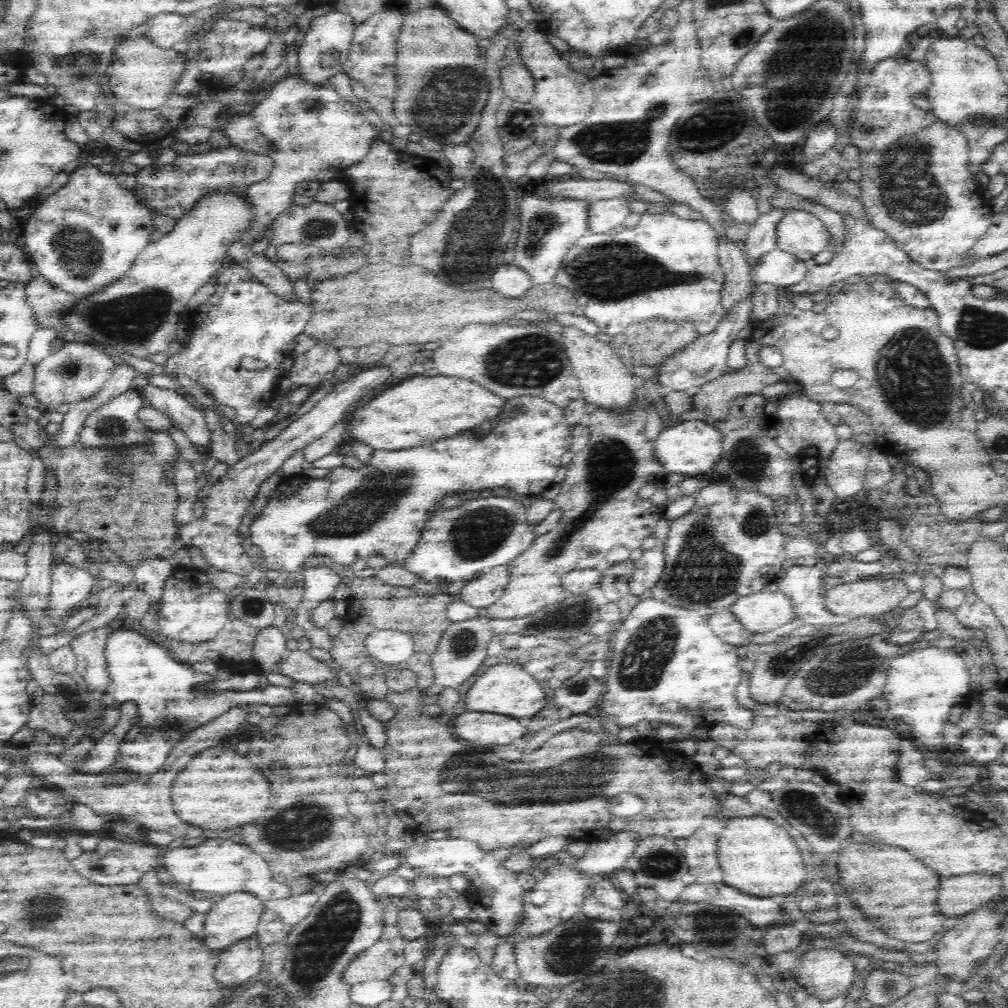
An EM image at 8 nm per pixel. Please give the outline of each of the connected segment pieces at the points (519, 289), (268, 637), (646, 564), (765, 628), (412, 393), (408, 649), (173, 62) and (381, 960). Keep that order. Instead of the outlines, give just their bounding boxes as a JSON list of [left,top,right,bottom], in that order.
[[492,266,532,298],[253,626,288,672],[629,541,664,596],[731,590,795,634],[349,376,504,451],[365,630,415,668],[105,36,187,110],[344,902,408,987]]

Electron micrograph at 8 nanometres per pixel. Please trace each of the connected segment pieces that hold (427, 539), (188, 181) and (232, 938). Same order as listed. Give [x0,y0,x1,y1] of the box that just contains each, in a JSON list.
[[402,496,535,586],[134,146,272,219],[202,892,265,951]]

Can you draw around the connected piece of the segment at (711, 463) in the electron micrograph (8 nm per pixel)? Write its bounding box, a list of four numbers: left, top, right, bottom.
[654,421,723,477]

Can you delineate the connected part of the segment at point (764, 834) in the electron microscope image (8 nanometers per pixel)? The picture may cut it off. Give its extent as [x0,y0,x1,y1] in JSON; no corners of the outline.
[718,818,810,898]

